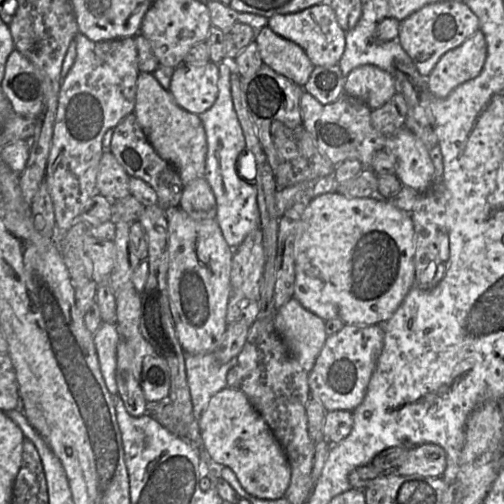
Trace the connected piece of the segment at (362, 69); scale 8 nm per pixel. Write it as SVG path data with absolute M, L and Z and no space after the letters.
M366 64L354 68L345 77L344 92L376 110L398 92L398 85L389 72Z

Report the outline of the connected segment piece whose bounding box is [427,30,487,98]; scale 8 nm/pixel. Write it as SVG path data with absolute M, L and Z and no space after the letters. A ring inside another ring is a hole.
M476 31L459 47L445 53L427 77L428 89L437 98L446 98L453 90L466 81L477 77L487 58L487 43L482 31Z

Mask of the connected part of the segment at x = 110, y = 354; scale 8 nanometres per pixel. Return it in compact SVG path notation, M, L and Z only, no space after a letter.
M103 322L99 330L94 334L101 373L109 392L113 396L118 395L116 367L119 340L120 334L116 323Z

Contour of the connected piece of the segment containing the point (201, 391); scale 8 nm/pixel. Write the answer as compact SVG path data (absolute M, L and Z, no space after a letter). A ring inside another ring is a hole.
M185 353L186 376L193 405L194 418L199 421L211 398L227 387L227 374L237 358L220 363L214 353Z

